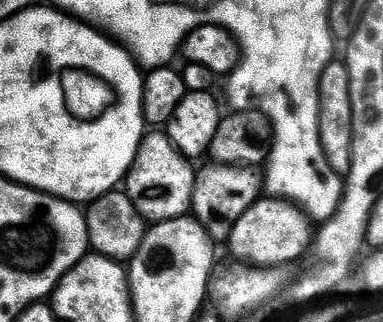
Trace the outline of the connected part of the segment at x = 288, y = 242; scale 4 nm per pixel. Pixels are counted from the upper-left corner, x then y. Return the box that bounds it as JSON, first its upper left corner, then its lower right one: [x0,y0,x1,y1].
[227,196,315,267]

